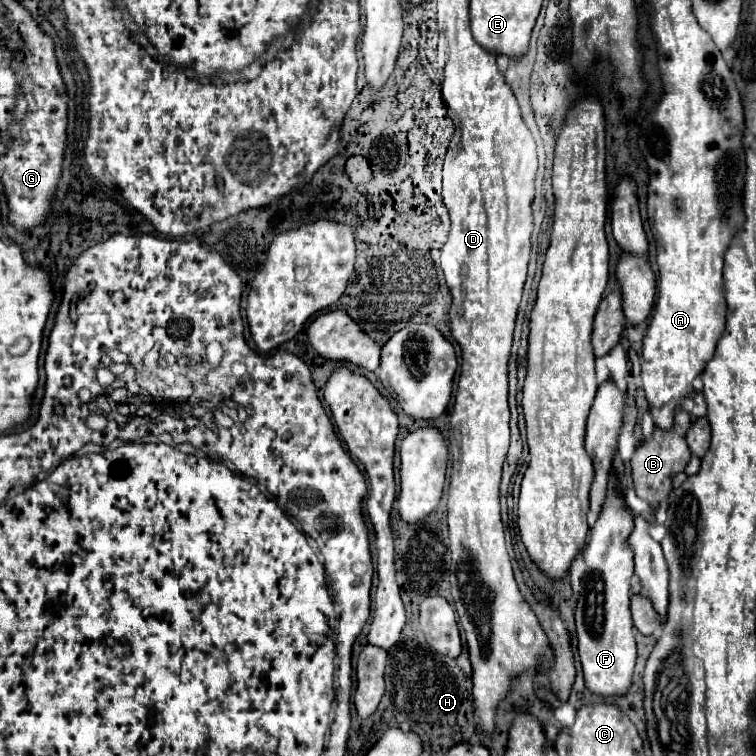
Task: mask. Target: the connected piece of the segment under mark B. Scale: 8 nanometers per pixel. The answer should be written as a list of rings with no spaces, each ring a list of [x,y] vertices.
[[[677,407],[675,409],[675,421],[673,421],[671,429],[663,431],[663,429],[655,427],[651,439],[637,445],[637,449],[633,453],[633,459],[631,459],[633,485],[635,485],[637,497],[645,499],[651,505],[659,505],[661,501],[665,501],[669,497],[669,493],[673,489],[671,487],[671,477],[675,473],[681,473],[685,469],[685,465],[689,463],[689,457],[691,457],[691,451],[685,443],[685,433],[689,431],[689,425],[691,425],[689,411],[685,411],[683,407]]]

